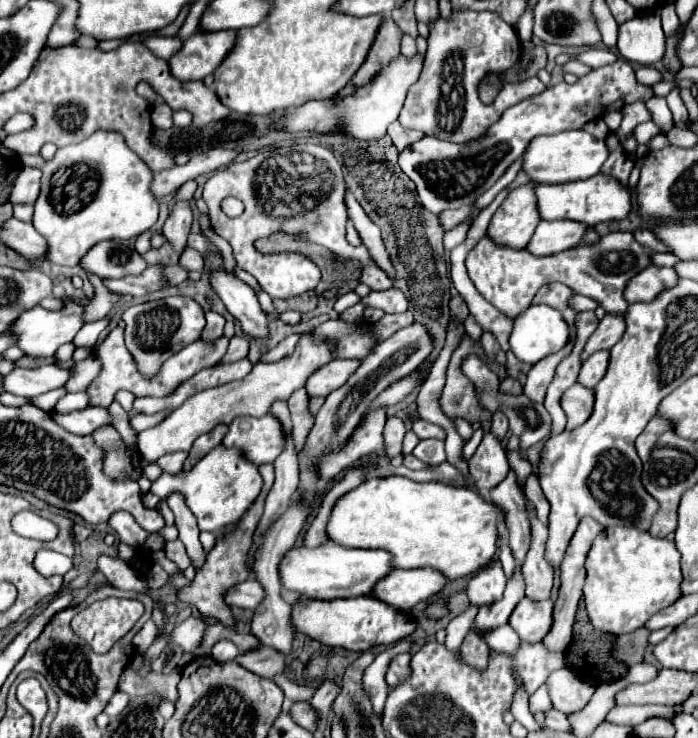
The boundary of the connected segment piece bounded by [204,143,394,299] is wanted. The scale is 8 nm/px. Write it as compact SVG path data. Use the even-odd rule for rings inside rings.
M292 143L266 149L248 161L234 161L226 165L204 183L204 201L208 205L212 229L232 245L238 267L248 271L272 299L290 299L316 287L316 265L312 259L298 253L262 255L254 249L252 243L256 239L268 237L276 231L294 233L308 243L324 245L332 249L339 261L358 259L362 263L360 281L372 291L394 287L394 281L370 259L370 253L364 245L352 247L346 241L344 235L348 211L344 197L346 183L340 163L332 151L312 143ZM222 197L238 197L244 203L244 213L240 217L224 215L220 209Z

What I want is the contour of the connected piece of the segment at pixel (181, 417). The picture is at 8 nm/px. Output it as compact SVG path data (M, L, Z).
M304 333L296 351L290 357L284 357L276 363L256 363L254 369L248 373L248 377L240 381L232 381L214 389L200 391L186 399L182 407L178 407L174 413L170 413L166 419L162 419L156 427L140 431L138 441L136 441L136 451L146 463L156 463L162 455L184 451L188 453L194 439L198 439L202 433L214 429L218 423L230 423L232 419L240 415L252 415L252 417L262 417L270 411L270 405L276 399L286 401L292 391L304 387L308 375L316 371L318 367L326 365L330 357L330 343L320 343L312 339L312 333Z

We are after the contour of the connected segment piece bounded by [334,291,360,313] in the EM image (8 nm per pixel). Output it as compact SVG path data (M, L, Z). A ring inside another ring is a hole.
M346 293L346 295L342 295L342 297L338 297L336 299L336 303L334 303L334 311L338 311L338 313L342 313L344 309L348 309L348 307L352 307L352 305L356 305L360 301L360 297L356 295L356 293Z

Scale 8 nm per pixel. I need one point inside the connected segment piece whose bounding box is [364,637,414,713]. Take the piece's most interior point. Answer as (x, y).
(375, 676)

